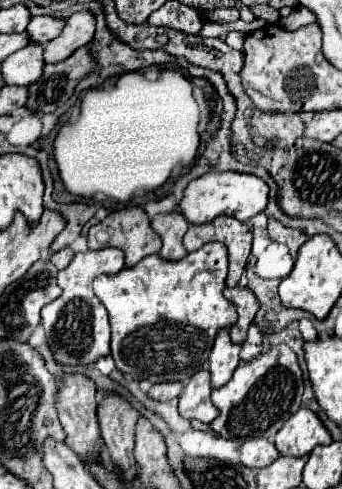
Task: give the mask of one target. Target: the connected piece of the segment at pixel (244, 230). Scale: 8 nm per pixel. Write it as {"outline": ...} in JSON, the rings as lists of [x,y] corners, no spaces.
{"outline":[[[217,216],[213,222],[205,226],[189,226],[183,244],[187,252],[195,252],[205,242],[221,242],[227,246],[229,252],[229,278],[227,286],[237,286],[239,278],[245,272],[245,262],[251,254],[251,228],[247,228],[243,222],[237,222],[229,216]]]}

